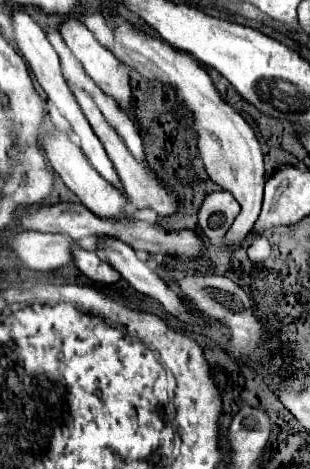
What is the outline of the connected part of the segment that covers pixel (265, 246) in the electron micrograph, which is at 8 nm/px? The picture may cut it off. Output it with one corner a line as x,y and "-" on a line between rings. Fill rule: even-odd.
259,234
259,236
249,240
247,256
249,256
251,262
263,262
269,256
269,252
271,252
271,244
263,234

